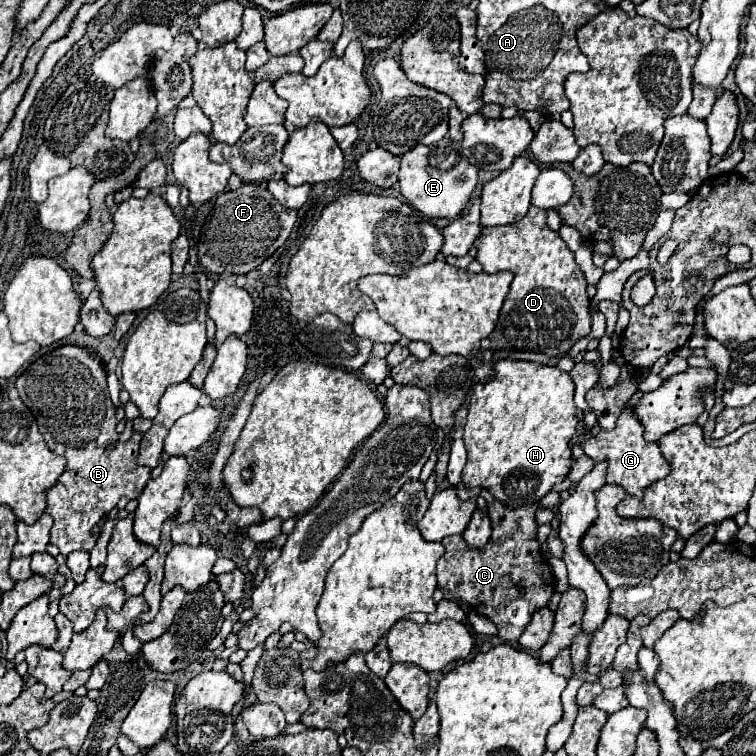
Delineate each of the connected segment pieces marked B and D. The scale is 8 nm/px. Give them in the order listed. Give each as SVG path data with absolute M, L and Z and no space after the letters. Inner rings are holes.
M62 346L50 354L40 356L36 362L32 362L24 370L22 376L18 376L16 388L18 388L20 400L36 416L38 428L40 428L48 448L66 458L64 474L60 476L58 484L48 490L46 514L50 514L54 518L54 526L50 532L50 544L58 546L60 554L64 554L64 556L68 556L74 550L90 552L98 540L96 526L108 516L108 512L118 504L118 500L122 496L138 498L150 480L150 468L138 466L138 462L136 462L138 460L138 444L142 440L142 434L134 432L128 442L118 440L116 408L112 406L112 400L108 394L104 362L90 358L84 346ZM108 446L114 446L114 450L106 454Z
M530 206L522 220L504 228L482 228L474 246L476 260L482 264L484 272L508 270L514 274L512 292L508 292L504 300L496 330L482 340L484 350L506 350L510 358L518 352L542 352L560 358L580 338L590 334L592 318L584 272L566 242L548 228L544 208Z

